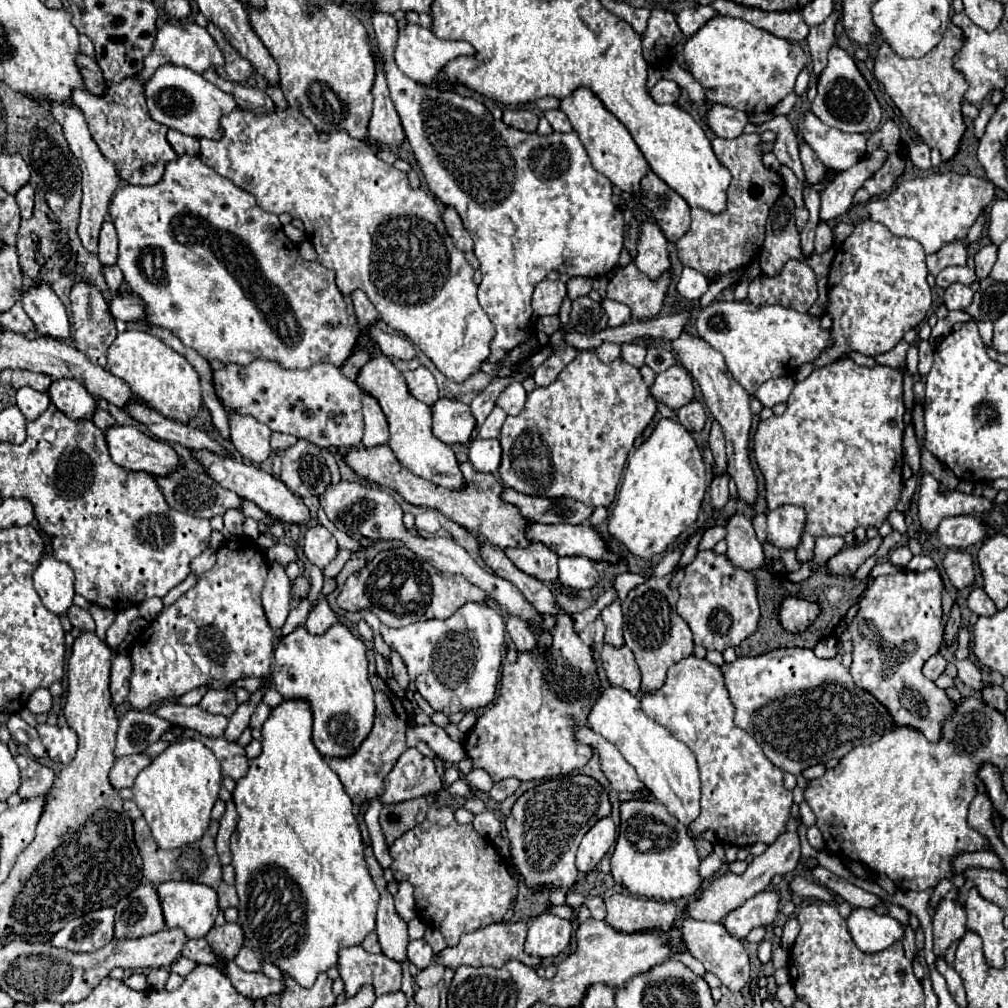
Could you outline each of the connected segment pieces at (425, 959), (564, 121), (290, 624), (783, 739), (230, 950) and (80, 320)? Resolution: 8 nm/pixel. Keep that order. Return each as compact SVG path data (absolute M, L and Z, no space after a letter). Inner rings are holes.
M417 939L417 941L409 941L407 947L407 957L411 963L415 963L419 969L425 969L433 963L433 951L431 945L425 939Z
M559 109L545 111L545 119L551 123L551 127L553 127L555 131L563 131L563 133L573 131L573 129L571 129L571 123L569 123L569 119L567 119L567 115L565 115L563 111L559 111Z
M303 599L297 609L291 609L291 613L289 613L289 617L287 617L287 623L281 627L281 631L277 633L277 637L295 631L295 627L299 627L299 625L305 625L307 615L309 615L311 609L313 609L313 605L311 605L307 599Z
M775 649L759 657L739 657L735 663L725 663L721 671L735 705L735 725L747 731L761 745L765 757L775 767L797 777L803 769L827 763L833 757L841 759L851 749L871 745L897 727L887 707L883 707L869 691L859 689L853 683L849 669L845 669L837 659L815 657L813 649Z
M225 923L221 927L215 927L211 929L211 935L213 937L207 937L211 949L225 961L231 961L235 957L235 951L239 951L243 945L243 931L237 923Z
M77 283L71 289L71 309L73 309L73 339L75 347L93 363L93 365L107 365L107 349L115 341L117 329L115 321L109 315L109 307L101 295L101 291L89 283Z

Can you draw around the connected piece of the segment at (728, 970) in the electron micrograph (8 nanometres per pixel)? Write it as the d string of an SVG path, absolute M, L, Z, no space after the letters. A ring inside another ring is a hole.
M685 919L683 923L683 945L685 949L699 959L705 969L721 979L721 983L729 991L741 991L743 985L749 981L749 955L743 947L743 943L727 933L727 929L721 923L707 923L707 921L695 921L695 919Z

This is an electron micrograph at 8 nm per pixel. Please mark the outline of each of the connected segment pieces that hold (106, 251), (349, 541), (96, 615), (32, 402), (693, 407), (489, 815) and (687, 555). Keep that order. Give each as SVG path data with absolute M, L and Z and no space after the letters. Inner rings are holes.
M109 219L101 227L97 257L103 265L115 265L117 263L117 231Z
M319 509L319 521L321 521L321 523L335 535L335 539L337 539L337 543L339 543L341 549L349 549L349 551L357 551L357 549L361 549L361 543L355 541L353 537L349 537L345 531L337 529L337 527L327 519L327 515L323 513L323 509Z
M91 605L91 615L93 615L93 619L95 619L95 623L97 623L97 637L105 643L105 631L109 629L109 625L113 623L113 619L115 619L115 613L113 611L107 611L107 609L103 609L103 607L99 607L99 605Z
M21 387L17 389L17 407L21 409L21 413L25 415L27 421L37 419L47 407L49 407L49 395L35 391L31 387Z
M691 401L687 403L685 407L681 407L677 411L677 419L679 423L683 423L689 431L695 431L699 433L703 427L705 427L705 411L703 411L703 405L699 401Z
M483 811L483 813L475 815L473 827L475 827L475 831L477 831L479 835L489 837L489 841L495 839L495 837L499 835L499 831L501 831L501 823L499 823L499 819L495 817L493 811Z
M697 533L693 539L689 539L689 543L685 545L683 557L681 557L681 561L679 561L679 567L687 567L687 565L695 559L695 555L697 555L697 543L699 543L699 537L701 537L701 533Z

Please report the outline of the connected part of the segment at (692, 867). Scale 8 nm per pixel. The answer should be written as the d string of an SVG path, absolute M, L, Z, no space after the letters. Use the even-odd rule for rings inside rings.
M653 799L623 801L621 825L615 851L611 855L611 875L615 883L623 885L631 895L677 901L691 897L699 885L699 857L695 851L695 839L687 833L663 803Z

